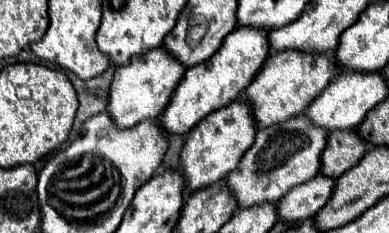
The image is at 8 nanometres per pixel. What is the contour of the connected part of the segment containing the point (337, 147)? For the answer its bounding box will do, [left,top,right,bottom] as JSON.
[321,129,367,177]

